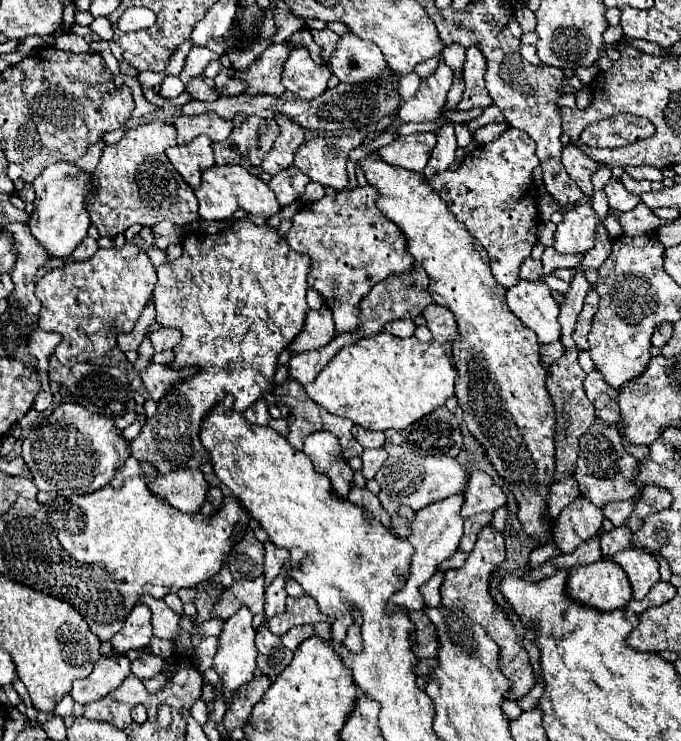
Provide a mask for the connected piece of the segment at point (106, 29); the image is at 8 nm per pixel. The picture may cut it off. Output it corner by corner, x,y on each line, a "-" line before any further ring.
96,18
96,20
92,22
90,30
92,30
94,34
98,34
100,40
104,40
104,42
112,40
112,28
110,28
110,22
108,22
106,18

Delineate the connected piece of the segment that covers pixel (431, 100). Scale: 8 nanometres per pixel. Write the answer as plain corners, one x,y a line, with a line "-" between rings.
440,60
438,70
422,78
418,92
398,108
396,118
404,122
432,122
440,118
452,80
452,70

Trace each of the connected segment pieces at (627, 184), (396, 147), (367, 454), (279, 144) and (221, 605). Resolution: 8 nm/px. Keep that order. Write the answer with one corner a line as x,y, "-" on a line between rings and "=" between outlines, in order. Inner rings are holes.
622,174
622,184
628,192
632,194
644,194
644,192
650,192
650,190
662,190
662,182
650,182
650,180
634,180
630,178
628,174
=
416,132
410,136
396,138
392,144
382,146
378,154
394,166
422,172
424,166
430,160
430,154
436,146
436,134
434,132
=
384,448
378,450
364,450
362,452
362,474
366,480
372,480
374,474
378,472
378,468
382,466
382,462
388,458
=
276,114
274,118
280,126
280,136
276,138
272,150
268,152
268,156
262,162
264,172
268,172
268,174
278,174
280,170
288,168
294,160
298,146
304,142
302,126
298,126
296,122
290,122
290,118
286,118
282,114
=
256,578
256,580
238,580
232,582
232,586
228,586
216,606
214,606
214,614
212,618
220,618
226,620
232,614
236,614
236,610
240,606
248,606
252,610
252,614
262,614
264,612
264,578

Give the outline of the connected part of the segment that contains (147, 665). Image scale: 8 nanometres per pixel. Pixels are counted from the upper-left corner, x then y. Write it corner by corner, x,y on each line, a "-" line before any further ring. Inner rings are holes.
140,654
134,662
132,662
132,674
138,676
140,680
146,680
146,678
152,678
156,674
162,672
162,666
164,666
164,660
160,656
154,656
154,654

